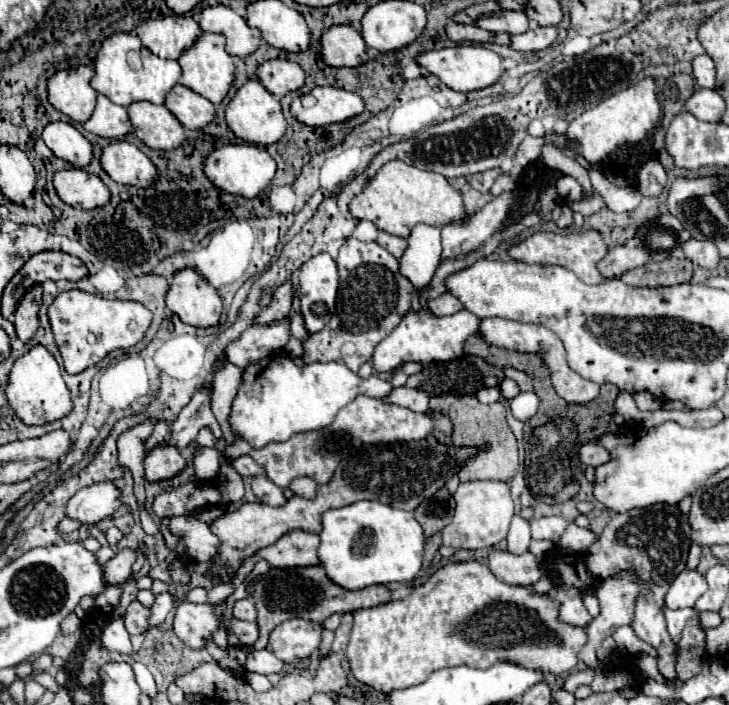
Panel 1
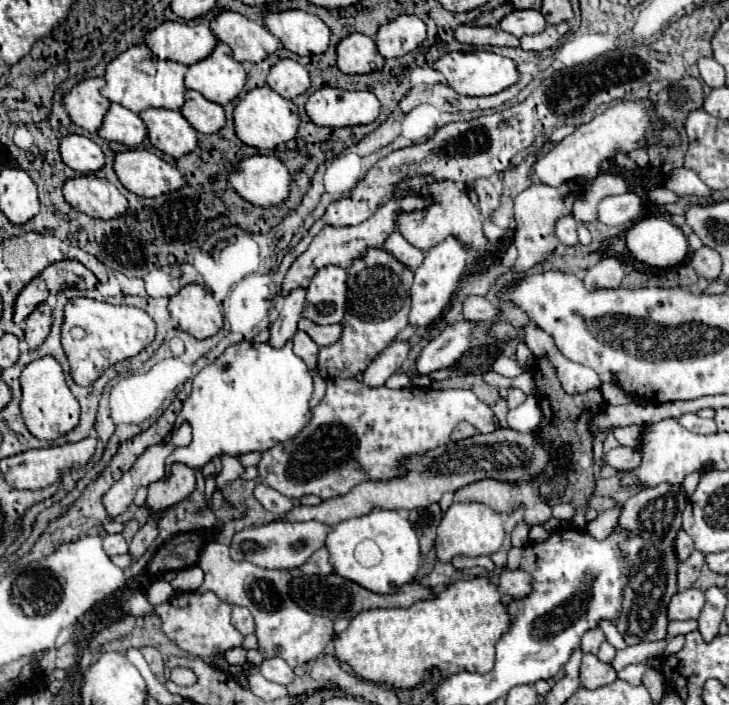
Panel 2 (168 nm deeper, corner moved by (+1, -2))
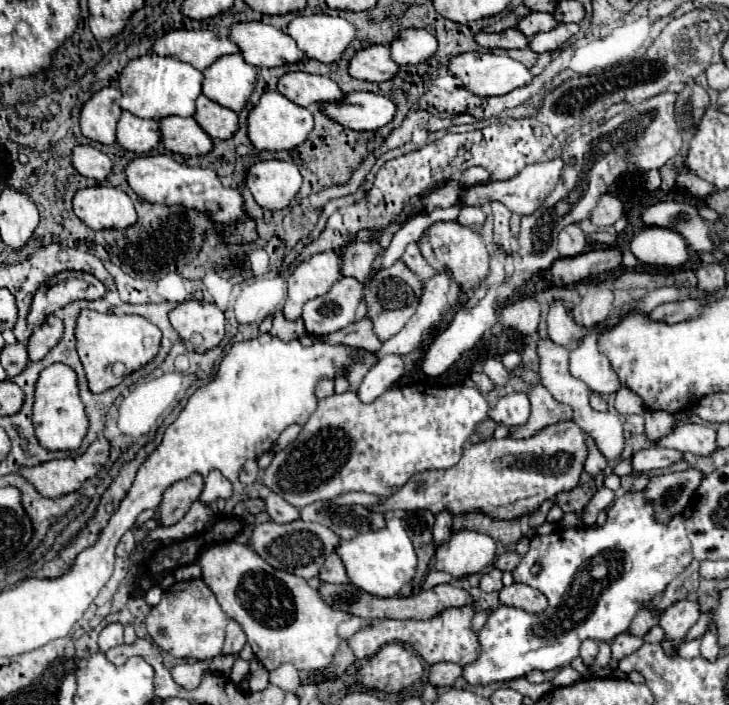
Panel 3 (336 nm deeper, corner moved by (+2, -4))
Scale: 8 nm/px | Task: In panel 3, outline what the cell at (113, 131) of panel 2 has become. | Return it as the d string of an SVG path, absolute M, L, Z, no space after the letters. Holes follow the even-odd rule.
M124 111L118 121L118 143L136 155L156 149L160 145L158 121L140 119L130 111Z

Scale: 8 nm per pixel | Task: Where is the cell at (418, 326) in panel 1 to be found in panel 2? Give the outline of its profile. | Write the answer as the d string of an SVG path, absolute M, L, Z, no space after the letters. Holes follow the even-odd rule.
M395 339L365 369L363 383L369 385L369 387L381 387L393 373L397 373L401 369L401 365L407 359L407 355L409 355L409 343Z

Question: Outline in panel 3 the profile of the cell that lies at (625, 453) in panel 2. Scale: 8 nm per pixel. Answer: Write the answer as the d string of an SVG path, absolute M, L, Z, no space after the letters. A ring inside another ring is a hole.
M652 447L652 449L644 449L632 455L632 463L634 463L634 471L644 473L644 471L652 471L652 469L664 469L670 467L672 463L678 463L682 459L682 451L676 449L660 449L660 447Z

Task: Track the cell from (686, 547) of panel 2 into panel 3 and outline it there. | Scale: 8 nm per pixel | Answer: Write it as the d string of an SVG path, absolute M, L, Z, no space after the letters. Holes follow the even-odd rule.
M628 491L618 497L608 509L608 519L602 527L562 529L550 535L534 535L530 551L520 559L520 565L512 571L512 575L516 583L542 591L548 597L548 609L542 615L532 617L528 623L508 623L506 619L500 623L500 613L496 609L490 617L490 625L486 621L478 631L480 655L472 665L464 667L464 679L470 685L488 685L492 681L524 677L532 669L552 671L556 667L570 665L570 661L578 657L582 641L612 641L616 635L624 633L636 611L650 605L666 589L666 585L690 565L692 559L692 547L684 529L684 515L678 513L672 521L668 521L668 525L660 525L654 517L654 505L644 497L644 491ZM532 563L542 563L540 575L530 573Z

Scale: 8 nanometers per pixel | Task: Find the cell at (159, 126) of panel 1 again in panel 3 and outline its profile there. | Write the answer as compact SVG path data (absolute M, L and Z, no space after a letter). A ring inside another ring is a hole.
M164 117L160 121L162 145L186 157L206 155L212 151L210 135L196 123L194 117Z

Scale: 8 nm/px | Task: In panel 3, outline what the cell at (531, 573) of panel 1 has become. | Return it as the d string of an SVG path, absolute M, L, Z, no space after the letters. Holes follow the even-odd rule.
M514 583L500 591L500 603L516 609L524 609L528 613L542 613L548 607L548 599L534 587Z

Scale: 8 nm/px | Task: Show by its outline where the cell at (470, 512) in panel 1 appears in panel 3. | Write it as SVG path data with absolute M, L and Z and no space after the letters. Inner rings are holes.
M474 531L452 533L452 539L436 551L436 571L450 573L456 579L482 573L492 567L496 541Z

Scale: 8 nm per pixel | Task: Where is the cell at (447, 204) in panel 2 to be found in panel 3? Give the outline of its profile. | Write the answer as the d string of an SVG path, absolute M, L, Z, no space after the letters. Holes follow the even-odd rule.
M448 221L448 223L434 223L428 227L428 231L420 237L418 241L424 259L432 265L432 269L436 273L440 273L440 269L448 269L448 273L452 273L452 281L460 285L460 289L470 291L476 289L490 273L490 255L486 251L486 245L482 241L480 235L476 235L474 231L458 225L456 221ZM446 245L448 253L444 253L440 247Z

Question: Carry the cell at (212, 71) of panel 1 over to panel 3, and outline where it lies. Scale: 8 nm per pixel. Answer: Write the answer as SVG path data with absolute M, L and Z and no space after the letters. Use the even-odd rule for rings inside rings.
M240 53L224 55L204 71L202 91L208 99L242 111L254 91L256 69L244 61Z

